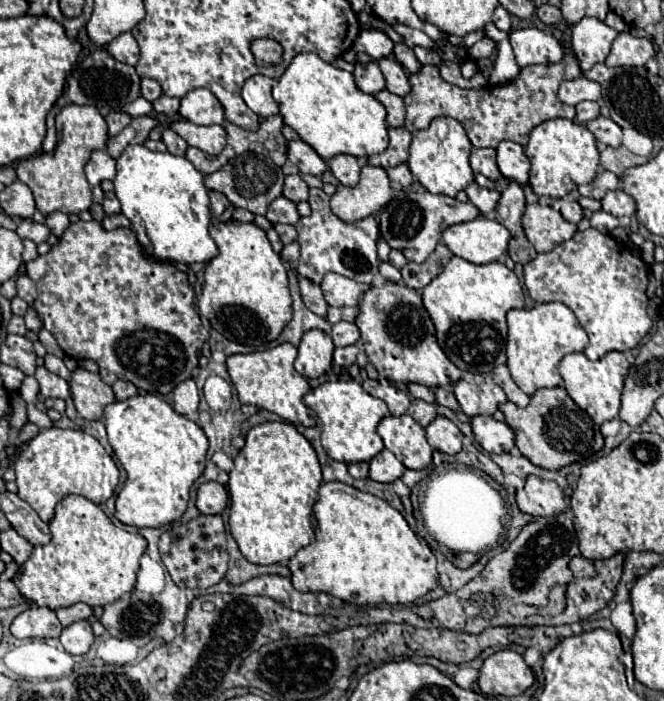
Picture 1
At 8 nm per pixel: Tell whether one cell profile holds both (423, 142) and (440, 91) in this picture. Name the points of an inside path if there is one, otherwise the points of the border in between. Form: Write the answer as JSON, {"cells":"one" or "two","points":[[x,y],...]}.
{"cells":"two","points":[[413,134],[428,129],[430,123],[436,117],[453,117],[466,130],[467,136],[473,143],[473,148]]}

